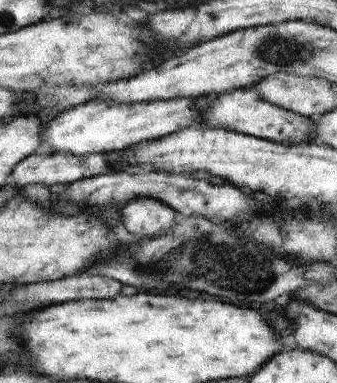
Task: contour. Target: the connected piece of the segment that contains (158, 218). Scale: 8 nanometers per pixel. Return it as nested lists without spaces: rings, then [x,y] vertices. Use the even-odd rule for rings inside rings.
[[[136,198],[120,209],[126,229],[140,241],[158,237],[170,229],[176,212],[154,198]]]

